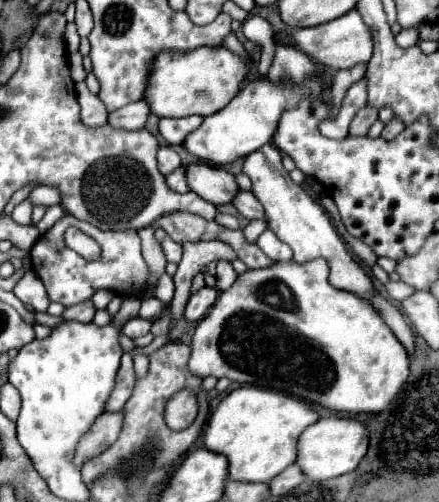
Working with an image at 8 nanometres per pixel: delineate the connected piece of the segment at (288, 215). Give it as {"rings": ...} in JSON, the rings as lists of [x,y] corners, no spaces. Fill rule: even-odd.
{"rings":[[[265,144],[263,148],[255,150],[253,154],[243,158],[243,172],[251,178],[251,192],[255,198],[263,204],[265,216],[267,216],[267,226],[277,234],[277,238],[285,244],[291,246],[293,250],[293,260],[303,264],[307,260],[315,258],[325,258],[329,262],[329,282],[339,288],[339,290],[349,290],[357,294],[363,300],[369,300],[375,292],[373,280],[361,270],[359,262],[347,252],[343,240],[339,238],[337,230],[333,228],[329,216],[325,216],[325,210],[315,202],[299,184],[295,184],[289,178],[289,172],[283,168],[281,162],[281,150],[273,144]]]}

